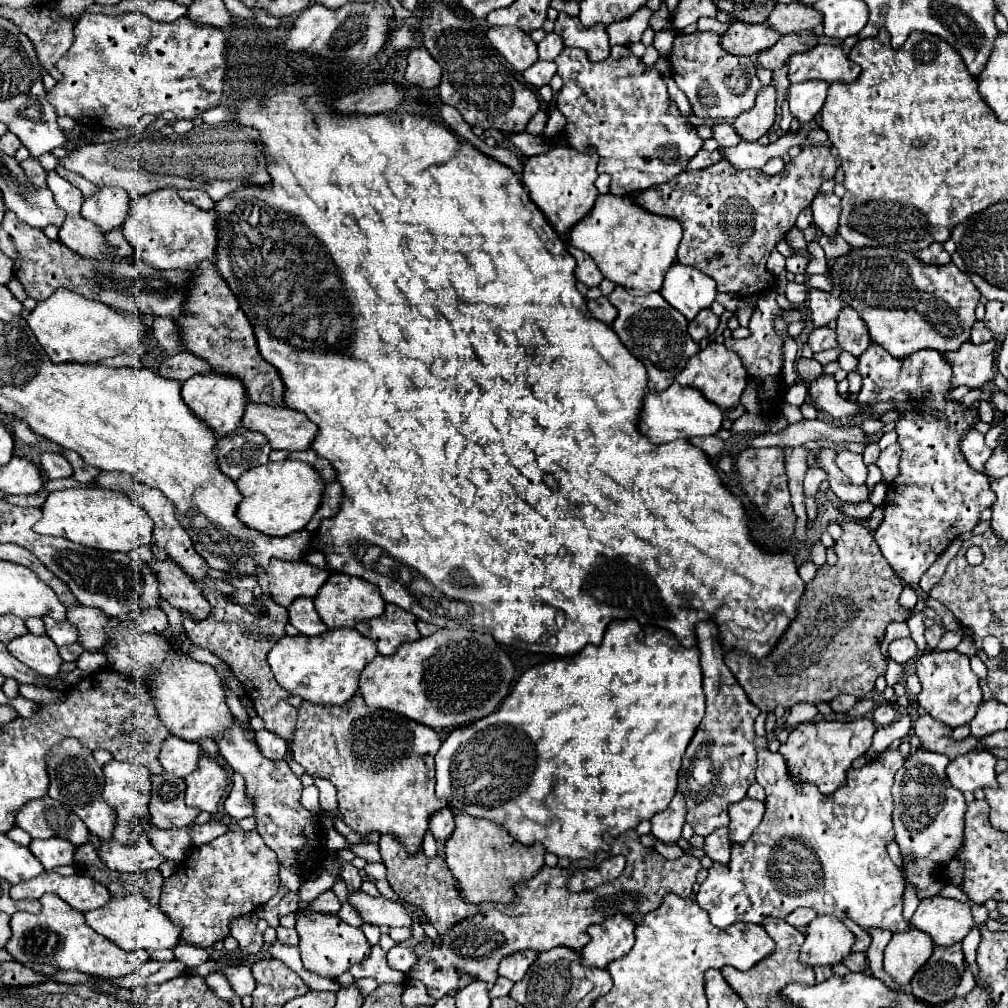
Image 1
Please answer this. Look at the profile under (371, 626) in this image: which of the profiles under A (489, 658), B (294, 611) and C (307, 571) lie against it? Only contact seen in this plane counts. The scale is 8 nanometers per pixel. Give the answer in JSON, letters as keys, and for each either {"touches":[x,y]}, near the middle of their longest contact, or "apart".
{"A":{"touches":[399,648]},"B":"apart","C":"apart"}

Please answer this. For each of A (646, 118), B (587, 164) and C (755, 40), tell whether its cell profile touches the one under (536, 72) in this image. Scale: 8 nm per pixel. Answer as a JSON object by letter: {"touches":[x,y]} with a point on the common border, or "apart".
{"A":{"touches":[556,66]},"B":"apart","C":"apart"}

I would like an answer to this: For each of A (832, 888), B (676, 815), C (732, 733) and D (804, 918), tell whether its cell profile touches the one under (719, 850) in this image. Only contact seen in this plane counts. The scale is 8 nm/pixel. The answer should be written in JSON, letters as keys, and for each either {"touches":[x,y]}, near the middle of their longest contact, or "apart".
{"A":{"touches":[729,858]},"B":"apart","C":{"touches":[715,829]},"D":"apart"}

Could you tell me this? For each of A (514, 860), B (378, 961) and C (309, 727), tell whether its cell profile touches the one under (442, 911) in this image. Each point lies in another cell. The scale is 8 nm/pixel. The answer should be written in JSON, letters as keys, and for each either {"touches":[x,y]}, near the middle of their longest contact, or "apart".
{"A":{"touches":[456,885]},"B":"apart","C":{"touches":[401,844]}}

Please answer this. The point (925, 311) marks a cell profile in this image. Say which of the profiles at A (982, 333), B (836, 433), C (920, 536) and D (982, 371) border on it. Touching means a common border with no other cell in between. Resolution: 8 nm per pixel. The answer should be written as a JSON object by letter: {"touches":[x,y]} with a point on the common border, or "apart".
{"A":{"touches":[971,329]},"B":"apart","C":{"touches":[908,355]},"D":{"touches":[958,347]}}

